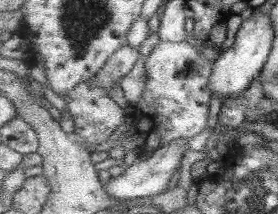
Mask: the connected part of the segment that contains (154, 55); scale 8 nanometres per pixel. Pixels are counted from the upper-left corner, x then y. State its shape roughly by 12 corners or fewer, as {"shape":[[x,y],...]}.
{"shape":[[192,41],[147,57],[130,148],[207,128],[214,62]]}

